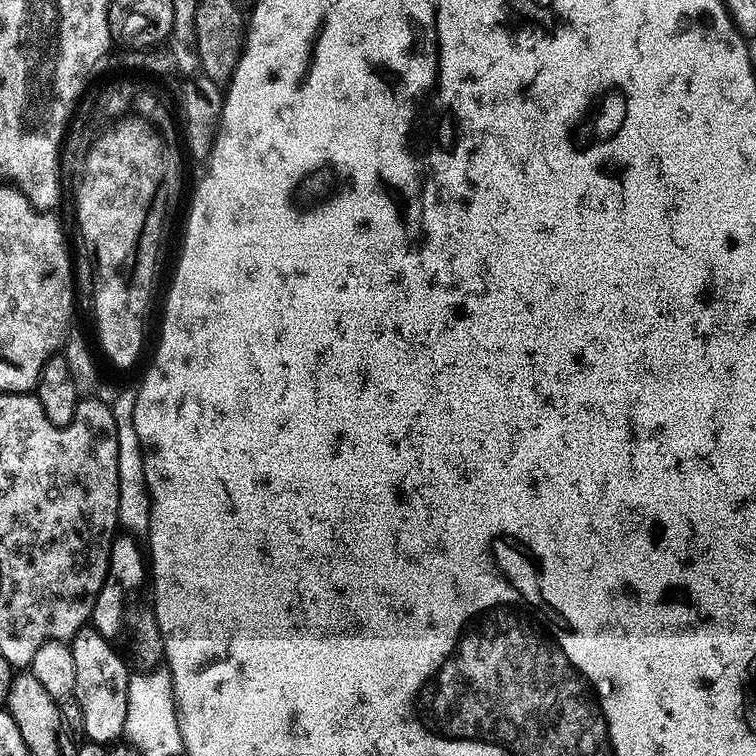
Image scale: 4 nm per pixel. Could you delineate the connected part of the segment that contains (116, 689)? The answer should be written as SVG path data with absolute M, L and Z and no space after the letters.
M85 626L78 630L78 634L72 637L72 653L74 654L74 690L72 696L81 711L81 724L79 731L84 732L83 739L93 744L111 745L124 736L126 726L126 690L128 689L128 678L130 675L129 665L125 657L120 656L111 648L109 641L96 631L95 627Z

